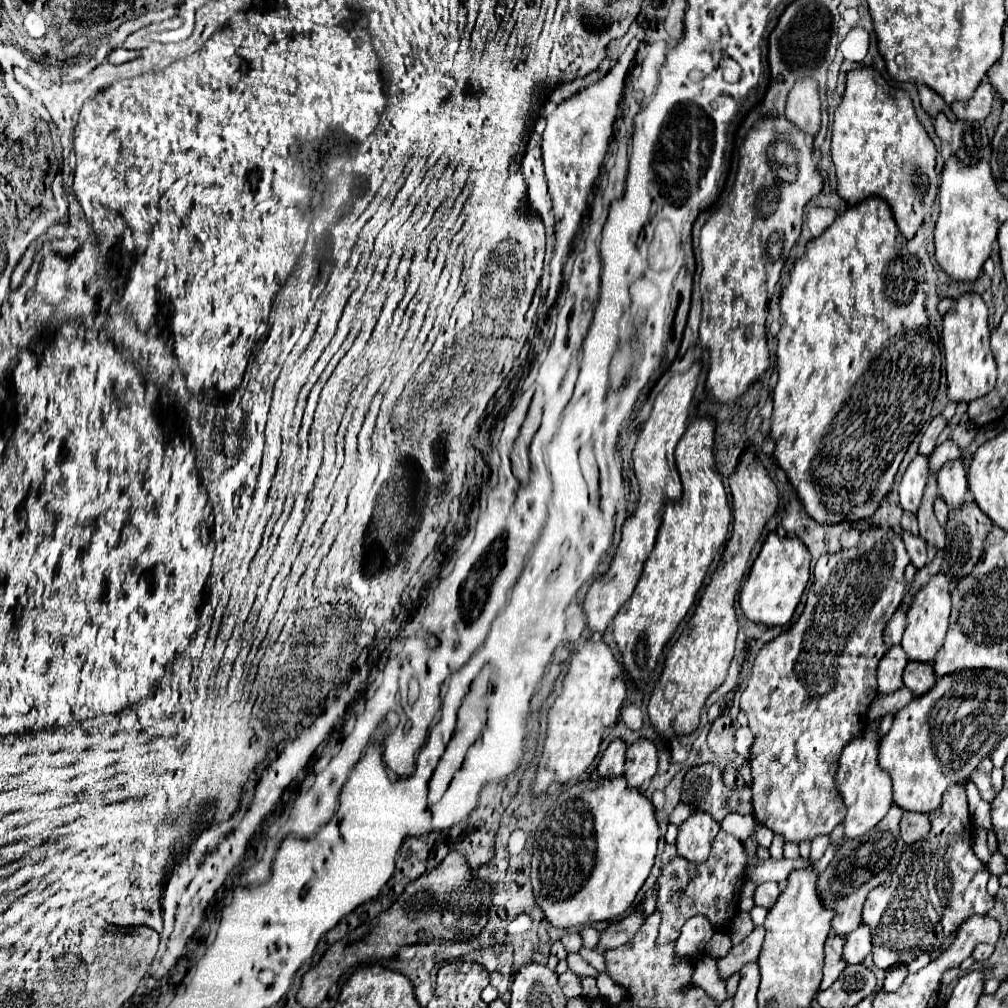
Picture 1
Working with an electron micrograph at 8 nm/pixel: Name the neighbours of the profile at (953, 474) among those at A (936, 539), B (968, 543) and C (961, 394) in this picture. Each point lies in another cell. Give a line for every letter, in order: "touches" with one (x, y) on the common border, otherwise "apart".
A: touches (936, 485)
B: touches (958, 506)
C: apart

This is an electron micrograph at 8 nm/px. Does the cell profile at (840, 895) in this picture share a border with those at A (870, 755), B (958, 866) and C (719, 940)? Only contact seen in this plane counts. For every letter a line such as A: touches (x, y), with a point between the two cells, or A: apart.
A: touches (873, 827)
B: touches (879, 885)
C: apart

